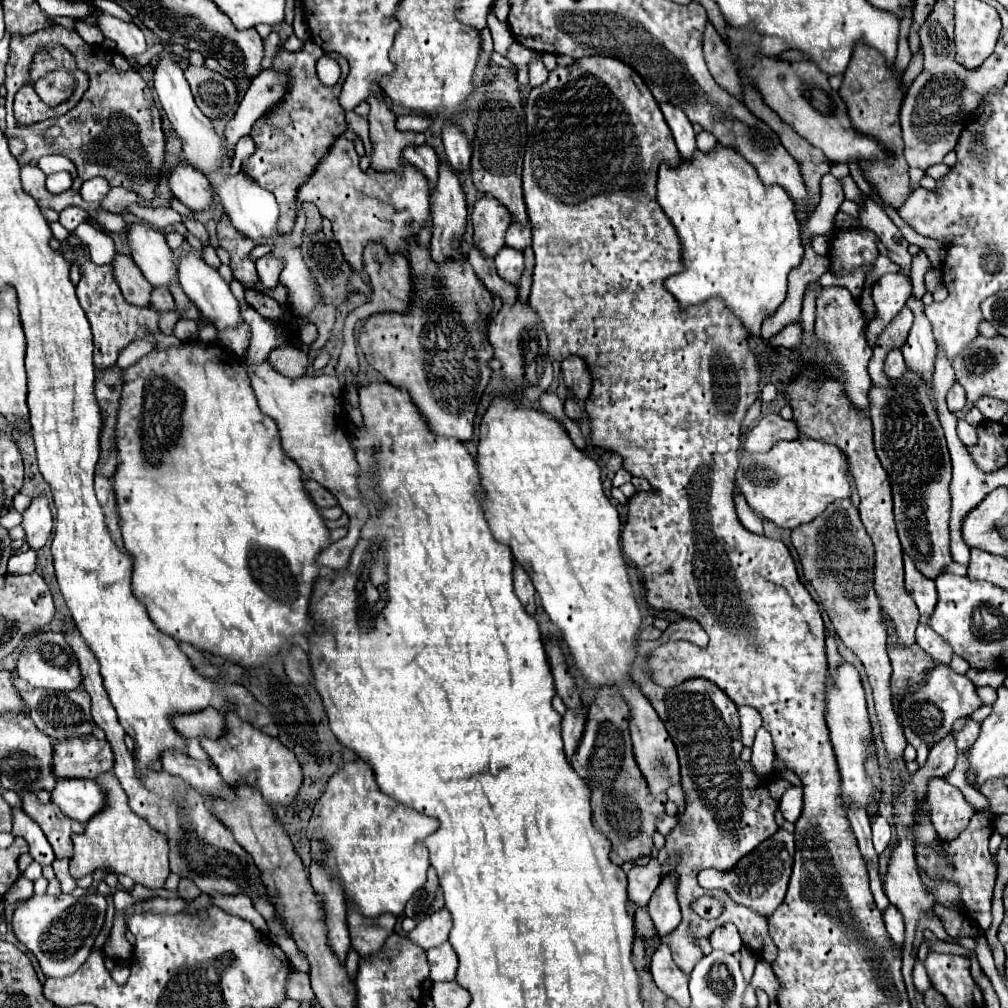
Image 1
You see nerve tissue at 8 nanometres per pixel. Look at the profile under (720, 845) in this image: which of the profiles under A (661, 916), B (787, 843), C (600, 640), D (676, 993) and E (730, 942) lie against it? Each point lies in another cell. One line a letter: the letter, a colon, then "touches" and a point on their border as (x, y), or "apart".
A: touches (678, 903)
B: touches (728, 869)
C: touches (655, 711)
D: touches (673, 960)
E: touches (733, 925)

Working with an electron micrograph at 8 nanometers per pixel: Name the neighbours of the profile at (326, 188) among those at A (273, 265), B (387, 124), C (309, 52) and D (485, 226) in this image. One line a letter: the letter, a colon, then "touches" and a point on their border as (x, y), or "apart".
A: apart
B: touches (392, 170)
C: touches (317, 166)
D: apart

